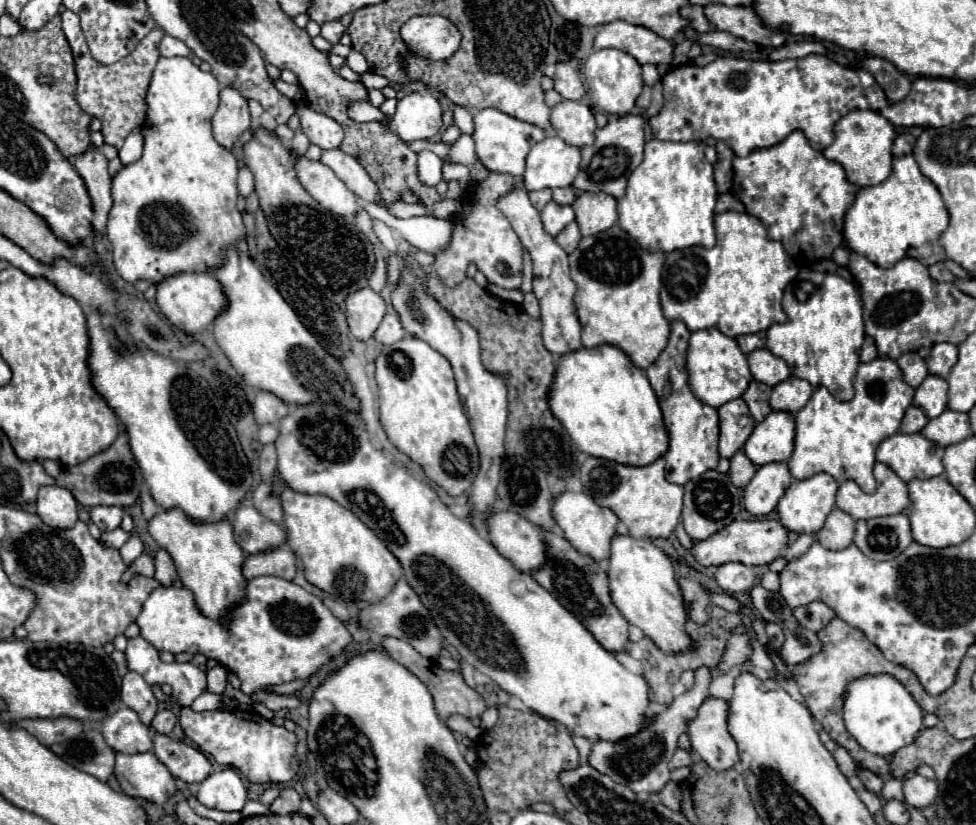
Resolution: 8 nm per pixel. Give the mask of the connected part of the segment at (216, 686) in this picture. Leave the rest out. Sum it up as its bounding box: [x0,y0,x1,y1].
[207,665,227,695]

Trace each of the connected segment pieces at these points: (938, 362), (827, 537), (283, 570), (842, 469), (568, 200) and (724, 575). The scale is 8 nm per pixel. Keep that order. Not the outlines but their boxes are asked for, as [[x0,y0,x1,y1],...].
[[925,343,957,377],[817,507,855,549],[243,547,295,581],[787,357,915,493],[553,187,575,205],[715,563,755,593]]

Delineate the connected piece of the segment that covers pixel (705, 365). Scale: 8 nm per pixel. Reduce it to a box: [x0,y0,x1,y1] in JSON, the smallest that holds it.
[687,329,753,407]

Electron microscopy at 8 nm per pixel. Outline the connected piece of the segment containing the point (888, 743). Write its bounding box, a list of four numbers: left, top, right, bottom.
[843,673,923,757]

